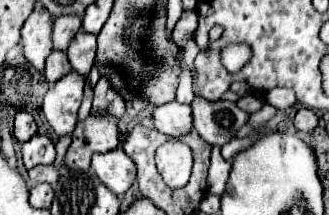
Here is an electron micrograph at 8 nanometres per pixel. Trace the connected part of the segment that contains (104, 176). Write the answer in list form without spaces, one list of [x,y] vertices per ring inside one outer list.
[[[122,148],[110,150],[106,154],[94,154],[92,170],[96,172],[98,180],[114,194],[124,194],[136,178],[136,166]]]

